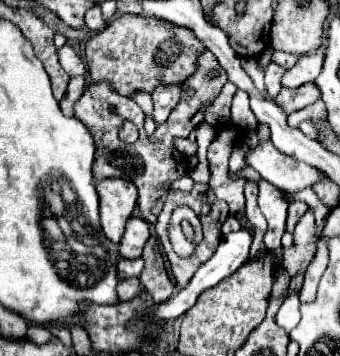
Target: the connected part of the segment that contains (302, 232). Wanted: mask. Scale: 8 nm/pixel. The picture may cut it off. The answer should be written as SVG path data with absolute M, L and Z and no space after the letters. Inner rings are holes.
M311 209L299 219L293 239L295 239L295 247L285 249L285 257L283 257L283 267L291 277L303 273L317 253L317 227Z

